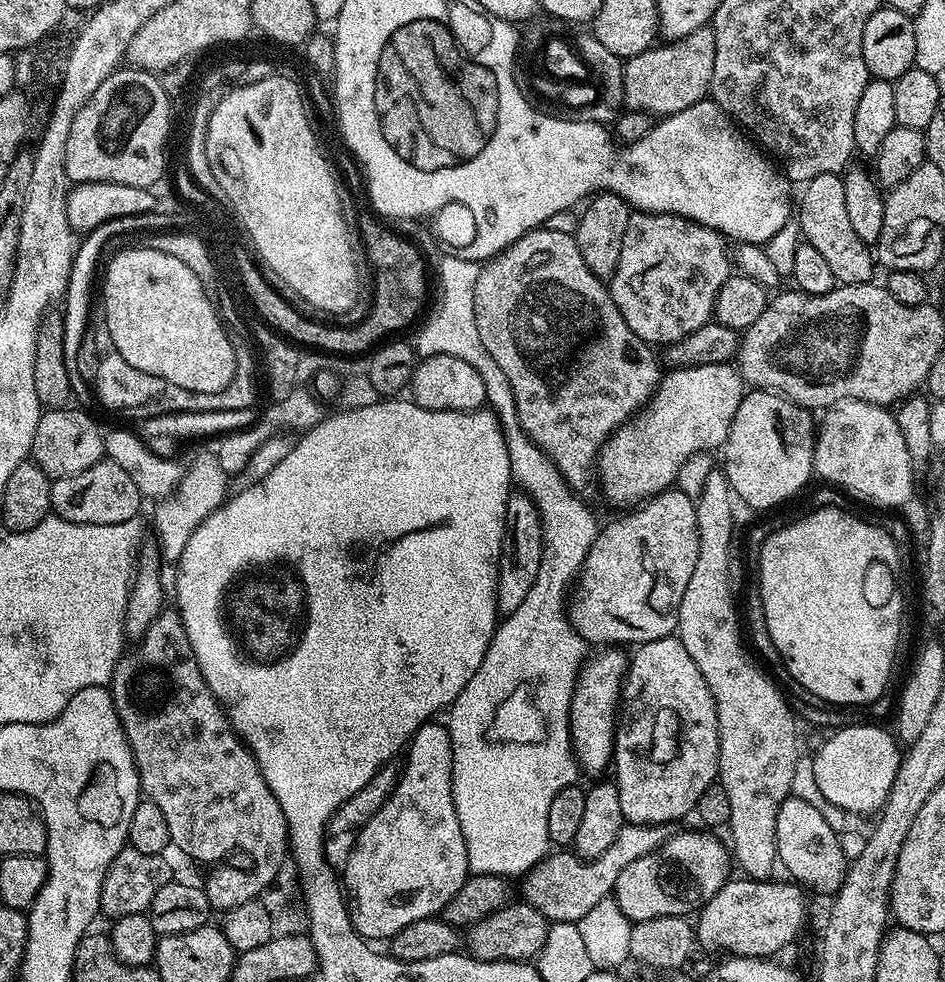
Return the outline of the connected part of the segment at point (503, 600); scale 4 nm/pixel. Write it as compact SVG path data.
M513 491L506 502L504 519L504 549L498 562L498 590L496 591L496 610L501 617L509 616L534 587L534 578L538 578L538 566L542 566L542 526L538 506L527 492Z

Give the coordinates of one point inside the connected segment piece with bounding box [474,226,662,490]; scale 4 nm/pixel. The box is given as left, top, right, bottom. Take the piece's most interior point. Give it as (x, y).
(578, 373)

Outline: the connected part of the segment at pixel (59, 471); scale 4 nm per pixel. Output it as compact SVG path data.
M65 406L41 411L38 418L38 430L34 430L32 443L33 464L39 466L48 477L69 476L82 470L90 470L90 466L105 459L104 432L96 425L96 420L80 406Z

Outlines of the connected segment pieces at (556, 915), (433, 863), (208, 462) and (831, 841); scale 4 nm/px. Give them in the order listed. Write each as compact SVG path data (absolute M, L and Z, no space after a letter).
M625 823L618 838L614 838L614 846L593 860L582 860L572 850L553 851L524 873L523 903L534 906L534 910L538 910L550 922L577 923L598 902L615 893L618 874L622 874L630 862L638 862L638 858L662 846L669 835L669 829L663 824Z
M443 723L423 724L406 745L408 765L403 765L400 780L390 798L355 833L356 849L348 856L342 872L342 888L350 905L352 925L356 933L369 942L391 941L410 922L436 916L462 890L470 875L468 851L462 826L458 826L458 810L454 810L452 793L452 743L447 727Z
M217 453L202 454L192 464L189 463L175 492L155 505L154 526L158 534L156 542L163 563L170 563L170 566L179 563L190 534L227 499L230 490L228 482L230 476L220 465Z
M791 795L782 802L778 810L778 830L776 831L776 859L781 869L789 872L791 879L801 886L813 888L816 892L835 894L842 886L844 873L850 861L844 856L837 832L802 798Z

